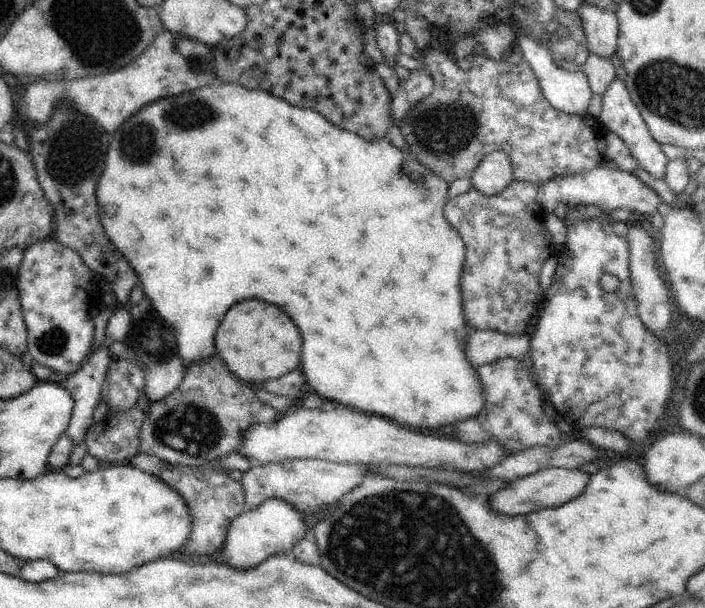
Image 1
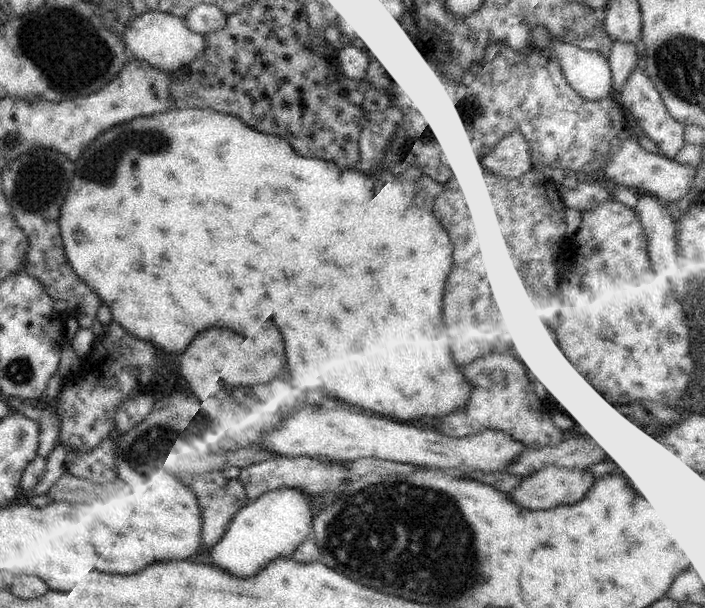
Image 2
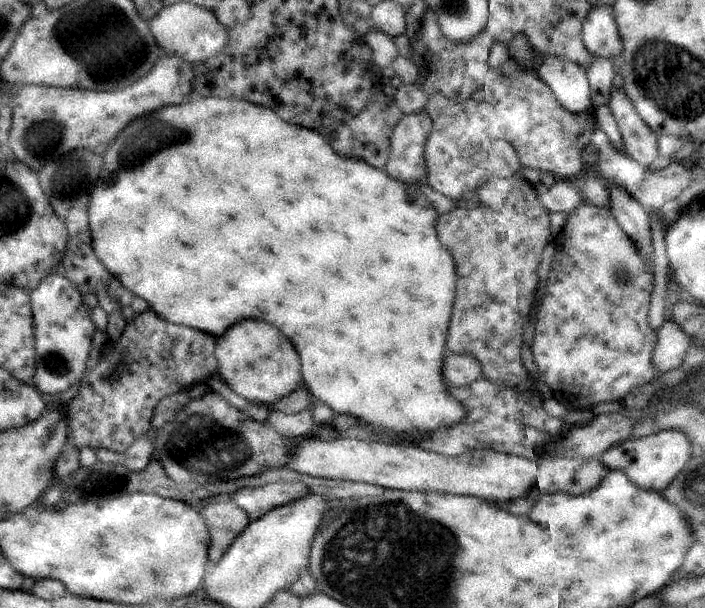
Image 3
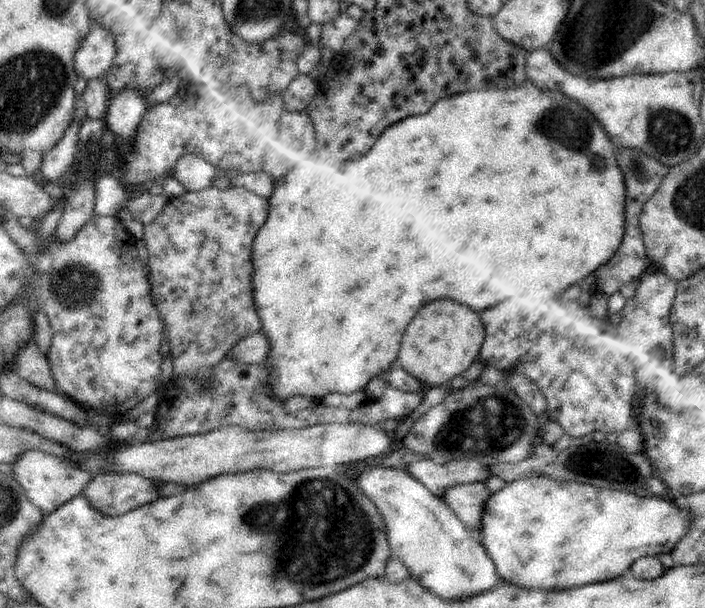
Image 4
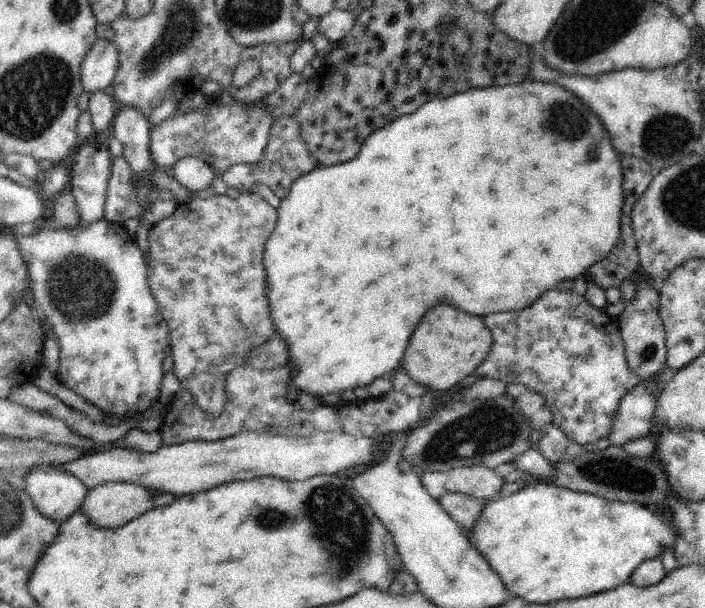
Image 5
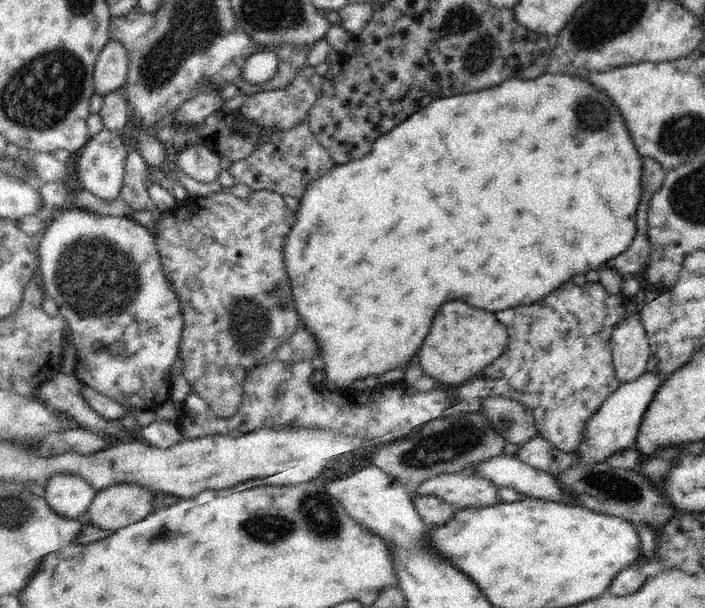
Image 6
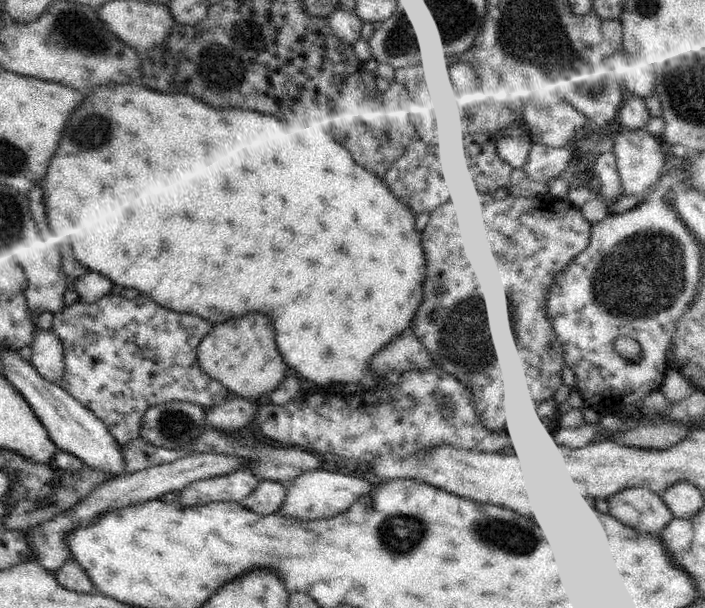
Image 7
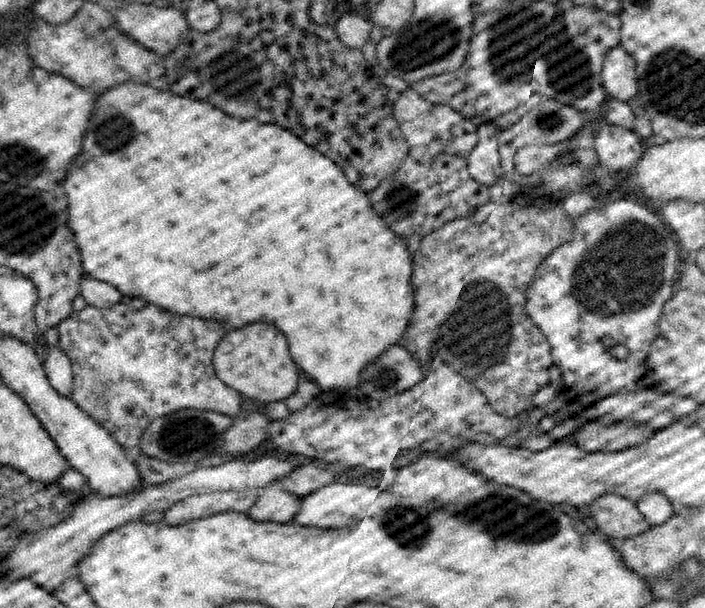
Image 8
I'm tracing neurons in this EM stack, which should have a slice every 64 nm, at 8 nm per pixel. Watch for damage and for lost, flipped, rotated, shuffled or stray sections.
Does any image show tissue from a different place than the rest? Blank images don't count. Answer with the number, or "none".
none

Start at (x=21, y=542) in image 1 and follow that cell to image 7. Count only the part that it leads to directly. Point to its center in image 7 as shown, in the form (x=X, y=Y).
(x=431, y=566)

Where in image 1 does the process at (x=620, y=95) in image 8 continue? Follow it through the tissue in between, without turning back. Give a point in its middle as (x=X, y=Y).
(x=601, y=28)

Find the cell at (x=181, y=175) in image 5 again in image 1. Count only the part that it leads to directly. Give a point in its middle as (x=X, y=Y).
(x=495, y=174)

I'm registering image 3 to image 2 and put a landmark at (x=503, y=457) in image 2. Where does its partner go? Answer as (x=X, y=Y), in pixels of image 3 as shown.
(x=505, y=478)

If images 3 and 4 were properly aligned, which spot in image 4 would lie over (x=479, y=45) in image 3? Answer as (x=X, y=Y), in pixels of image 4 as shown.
(x=232, y=33)

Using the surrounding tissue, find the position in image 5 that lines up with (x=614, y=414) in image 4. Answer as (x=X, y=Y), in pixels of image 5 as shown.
(x=620, y=419)

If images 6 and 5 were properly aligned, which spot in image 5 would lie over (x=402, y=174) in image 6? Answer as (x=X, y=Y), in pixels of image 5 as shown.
(x=387, y=180)

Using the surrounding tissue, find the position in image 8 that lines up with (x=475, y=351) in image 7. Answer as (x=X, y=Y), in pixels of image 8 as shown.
(x=478, y=339)

